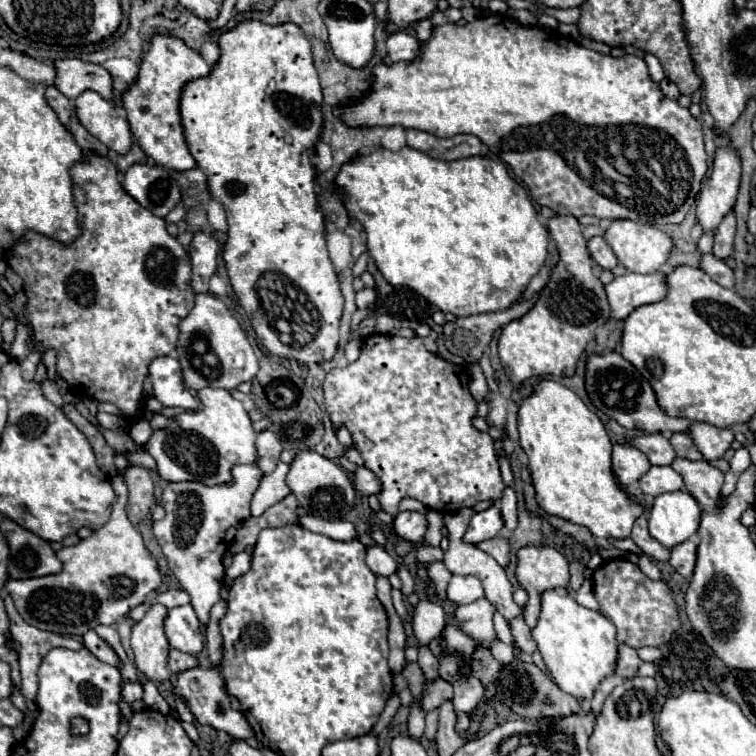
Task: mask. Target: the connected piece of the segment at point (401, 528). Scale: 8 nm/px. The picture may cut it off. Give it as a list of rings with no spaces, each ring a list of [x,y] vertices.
[[[403,511],[395,517],[395,531],[397,535],[401,535],[403,539],[421,543],[423,541],[423,533],[427,529],[427,519],[421,513],[415,511]]]

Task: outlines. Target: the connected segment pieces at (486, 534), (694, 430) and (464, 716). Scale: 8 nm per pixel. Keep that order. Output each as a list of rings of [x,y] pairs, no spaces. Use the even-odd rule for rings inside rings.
[[[491,505],[485,511],[473,513],[469,527],[467,527],[467,533],[465,533],[465,541],[475,545],[475,543],[481,543],[485,539],[493,539],[501,531],[501,527],[503,527],[501,513],[495,505]]]
[[[691,423],[691,439],[707,461],[721,459],[733,443],[733,429],[715,427],[709,423]]]
[[[465,675],[465,683],[461,681],[453,683],[453,705],[455,713],[461,719],[461,731],[469,727],[469,711],[475,709],[481,699],[483,699],[483,685],[479,679]]]

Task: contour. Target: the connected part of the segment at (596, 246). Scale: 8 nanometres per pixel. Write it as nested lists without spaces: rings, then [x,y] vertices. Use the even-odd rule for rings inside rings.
[[[593,237],[587,241],[587,249],[589,249],[589,255],[591,259],[601,265],[603,269],[613,269],[617,265],[617,257],[615,253],[611,251],[611,247],[605,243],[603,237]]]

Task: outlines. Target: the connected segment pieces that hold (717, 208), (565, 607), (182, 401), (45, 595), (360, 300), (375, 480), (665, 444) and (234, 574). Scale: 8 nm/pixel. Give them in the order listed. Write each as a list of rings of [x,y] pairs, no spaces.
[[[721,145],[715,153],[713,171],[697,201],[697,223],[705,233],[715,233],[717,225],[735,205],[741,181],[741,159],[735,149]]]
[[[547,589],[541,595],[541,613],[531,635],[537,649],[551,673],[551,679],[567,693],[577,699],[593,697],[595,687],[601,679],[613,675],[617,661],[617,639],[615,625],[601,613],[589,611],[573,599],[567,591]]]
[[[157,357],[149,365],[149,379],[153,383],[153,395],[165,407],[197,409],[199,401],[185,389],[181,365],[175,357]]]
[[[121,475],[111,479],[119,499],[111,507],[109,521],[91,533],[91,537],[79,541],[73,547],[63,547],[57,557],[63,561],[63,571],[45,577],[9,579],[5,589],[15,601],[19,615],[25,623],[57,635],[85,635],[97,625],[113,625],[133,607],[145,601],[161,583],[157,561],[143,545],[141,533],[129,523],[125,515],[127,487]]]
[[[361,289],[355,297],[355,303],[359,309],[367,309],[375,301],[375,289]]]
[[[365,465],[357,467],[357,471],[353,473],[353,479],[355,479],[353,481],[355,483],[355,489],[359,493],[363,493],[363,495],[371,495],[371,493],[379,493],[381,491],[379,477],[371,469],[367,469]]]
[[[651,433],[651,435],[635,435],[635,437],[623,437],[615,443],[633,445],[635,449],[641,449],[641,453],[647,455],[651,465],[671,465],[675,459],[675,451],[669,445],[669,439],[663,433]]]
[[[237,553],[235,557],[233,557],[233,563],[227,567],[227,571],[225,571],[225,587],[229,587],[239,575],[245,575],[247,571],[249,571],[249,567],[251,567],[251,555],[249,553]]]

